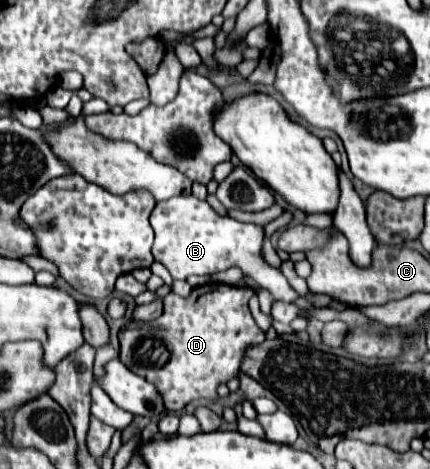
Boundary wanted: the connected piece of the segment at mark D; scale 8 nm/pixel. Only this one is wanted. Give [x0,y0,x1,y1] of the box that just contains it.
[119,282,265,412]

